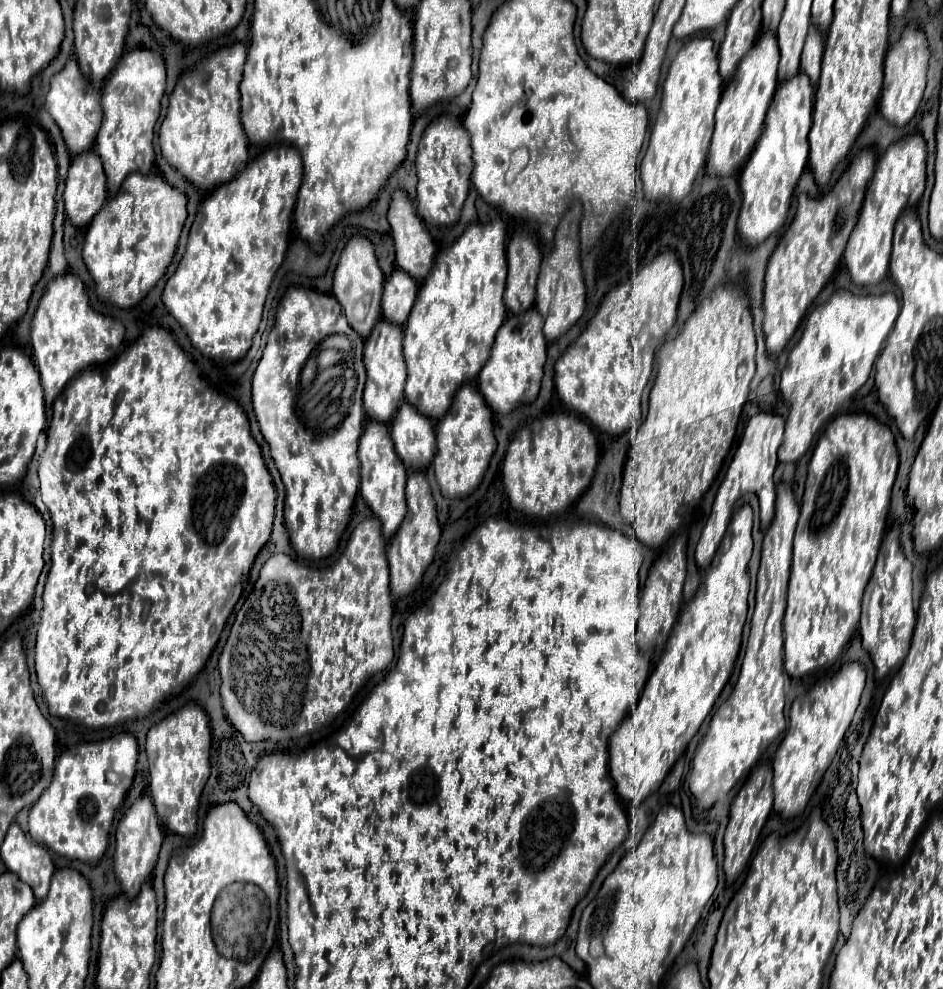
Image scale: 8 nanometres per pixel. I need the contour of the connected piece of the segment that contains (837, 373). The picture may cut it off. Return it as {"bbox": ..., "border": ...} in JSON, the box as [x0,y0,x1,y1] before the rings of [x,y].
{"bbox":[779,289,899,463],"border":[[[847,289],[835,291],[827,303],[811,311],[803,335],[791,349],[789,361],[781,373],[781,393],[791,403],[791,411],[787,417],[785,441],[779,449],[779,461],[789,463],[803,457],[823,425],[863,387],[897,315],[899,301],[893,293],[875,297],[853,295]]]}

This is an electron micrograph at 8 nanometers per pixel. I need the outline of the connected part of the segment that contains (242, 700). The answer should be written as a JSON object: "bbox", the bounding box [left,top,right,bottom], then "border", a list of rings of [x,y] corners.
{"bbox":[219,517,393,743],"border":[[[369,517],[365,519],[361,525],[357,525],[357,529],[351,533],[351,539],[347,543],[345,553],[341,555],[341,567],[331,567],[331,573],[327,571],[315,571],[309,567],[303,567],[299,563],[295,563],[289,555],[285,553],[277,553],[273,557],[269,557],[269,561],[263,565],[261,575],[255,583],[255,591],[257,595],[249,597],[247,601],[247,609],[249,613],[237,613],[235,623],[231,627],[231,635],[229,641],[221,653],[219,659],[219,671],[221,671],[221,699],[223,699],[223,709],[227,719],[231,721],[231,725],[251,743],[257,741],[289,741],[289,739],[299,739],[303,735],[309,735],[317,729],[321,729],[323,725],[331,723],[353,699],[353,695],[357,693],[357,689],[371,679],[375,673],[383,671],[391,659],[393,659],[393,637],[391,637],[391,619],[393,619],[393,597],[389,593],[389,567],[387,567],[387,557],[385,557],[385,539],[381,533],[381,523],[377,517]]]}

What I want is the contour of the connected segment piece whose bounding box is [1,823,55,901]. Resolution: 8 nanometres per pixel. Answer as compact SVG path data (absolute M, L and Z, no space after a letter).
M13 823L1 845L1 859L5 867L23 879L35 893L37 901L43 901L49 891L49 881L55 871L47 847L27 837L17 823Z

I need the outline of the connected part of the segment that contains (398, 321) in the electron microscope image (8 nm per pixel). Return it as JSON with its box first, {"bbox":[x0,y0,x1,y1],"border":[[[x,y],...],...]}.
{"bbox":[383,269,419,325],"border":[[[395,269],[383,289],[383,319],[395,325],[405,325],[417,297],[417,289],[419,285],[413,279],[407,279],[403,271]]]}

